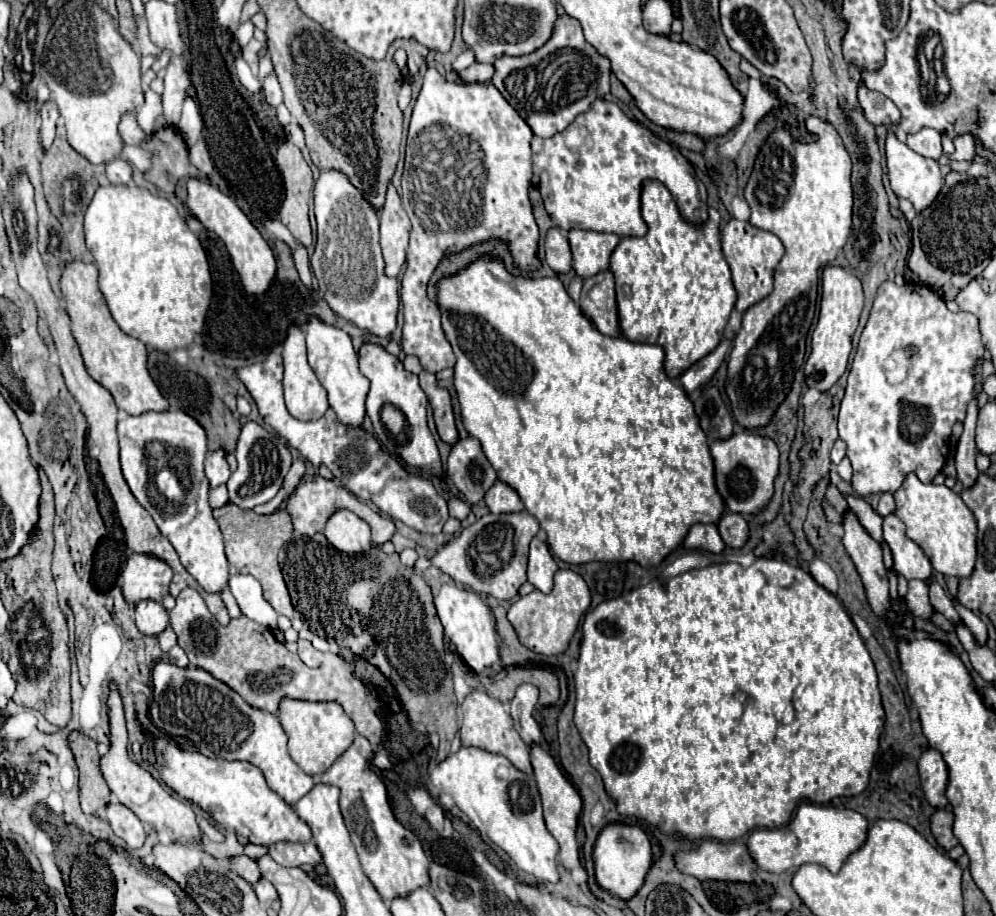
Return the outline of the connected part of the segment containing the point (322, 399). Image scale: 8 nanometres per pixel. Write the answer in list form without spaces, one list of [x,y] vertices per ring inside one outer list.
[[[291,325],[287,339],[283,341],[283,361],[285,361],[285,379],[283,379],[283,387],[285,387],[285,403],[289,413],[295,419],[301,421],[315,421],[319,417],[325,415],[325,411],[329,409],[327,405],[327,391],[323,389],[323,385],[319,385],[319,379],[315,377],[313,369],[307,363],[307,351],[305,351],[305,335],[297,325]]]

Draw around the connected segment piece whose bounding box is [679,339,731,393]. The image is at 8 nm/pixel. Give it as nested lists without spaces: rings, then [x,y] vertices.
[[[723,339],[721,345],[719,345],[715,351],[711,351],[707,357],[703,357],[703,359],[697,361],[695,365],[691,365],[691,367],[679,377],[679,383],[681,383],[681,387],[685,389],[685,393],[695,391],[699,385],[703,385],[703,383],[707,383],[707,381],[711,379],[711,375],[719,369],[721,361],[725,359],[729,347],[731,347],[731,341],[729,341],[729,339]]]

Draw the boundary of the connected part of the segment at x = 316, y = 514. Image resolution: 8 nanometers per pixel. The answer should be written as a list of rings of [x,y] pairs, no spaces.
[[[321,475],[317,477],[307,477],[307,479],[301,479],[301,483],[297,485],[297,489],[291,493],[291,497],[287,499],[285,503],[285,511],[291,515],[291,525],[293,525],[293,531],[299,533],[299,535],[315,535],[319,533],[327,519],[329,519],[329,513],[333,513],[337,507],[347,507],[349,511],[353,511],[357,517],[361,517],[363,521],[369,523],[371,527],[371,533],[373,533],[373,543],[375,545],[383,545],[385,541],[389,541],[395,533],[395,525],[391,519],[385,519],[381,517],[377,511],[373,511],[367,503],[359,501],[357,497],[353,497],[347,489],[341,489],[335,481],[327,481],[323,479]]]

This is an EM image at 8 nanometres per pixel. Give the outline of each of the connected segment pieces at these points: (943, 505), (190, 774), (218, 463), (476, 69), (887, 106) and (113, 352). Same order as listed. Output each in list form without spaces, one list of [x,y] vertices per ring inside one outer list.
[[[915,473],[903,479],[903,485],[893,493],[895,515],[907,525],[907,537],[913,539],[929,557],[935,571],[957,579],[969,577],[977,559],[977,525],[971,509],[963,499],[945,485],[921,483]]]
[[[153,739],[157,751],[157,771],[165,785],[191,803],[207,811],[217,825],[233,829],[257,845],[273,845],[277,841],[311,841],[311,829],[295,811],[267,787],[259,767],[247,761],[211,759],[197,751],[185,751],[175,741]]]
[[[217,449],[213,451],[207,459],[205,459],[205,475],[209,479],[209,487],[217,487],[217,485],[223,485],[227,483],[231,471],[229,471],[229,465],[227,465],[227,459],[225,459],[225,451],[223,449]]]
[[[473,63],[471,67],[467,67],[465,71],[461,71],[461,79],[467,83],[485,83],[493,77],[495,67],[493,65],[481,65],[481,63]]]
[[[859,87],[859,103],[865,111],[865,117],[873,125],[887,125],[893,127],[901,121],[899,109],[893,105],[891,99],[881,95],[879,91],[869,91],[865,87]]]
[[[73,261],[63,271],[61,291],[67,303],[67,313],[71,317],[71,331],[79,343],[87,373],[113,395],[117,407],[129,415],[141,415],[145,411],[167,411],[169,403],[147,371],[145,345],[139,339],[123,333],[107,309],[107,303],[97,285],[97,267],[93,263]]]

